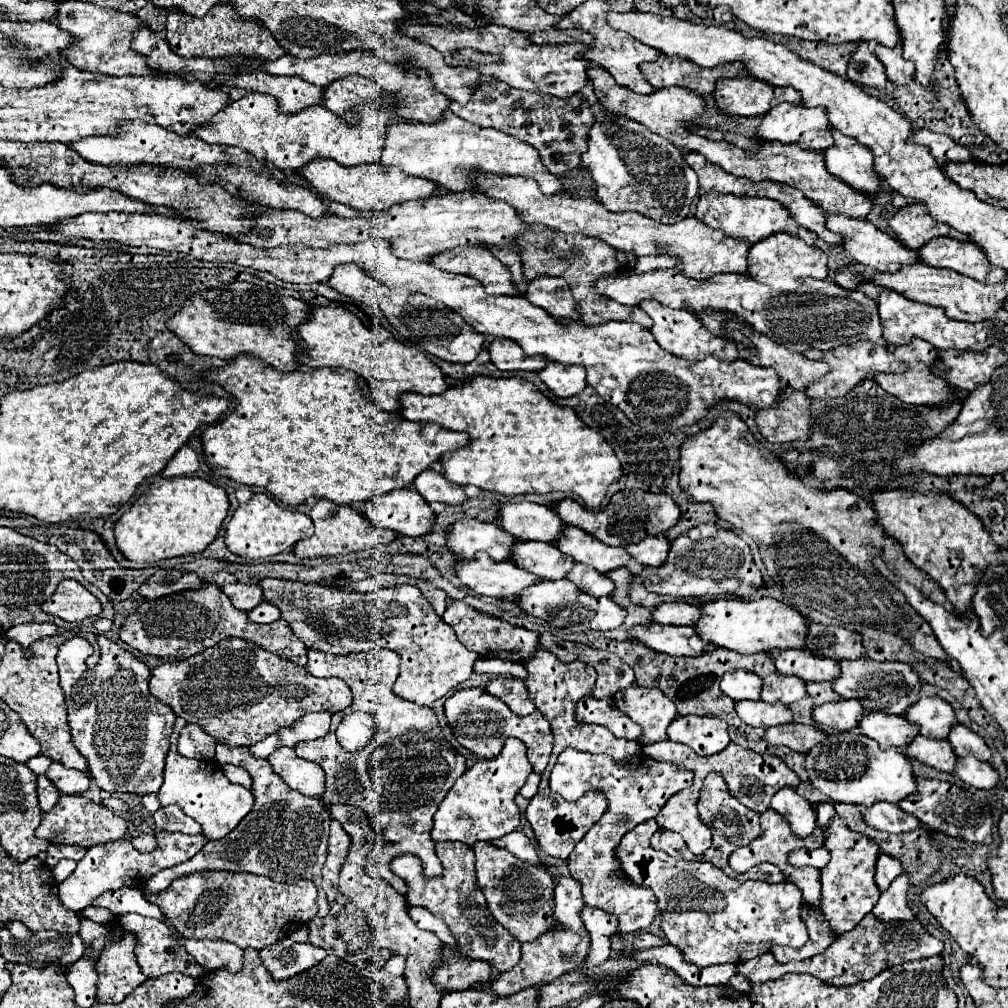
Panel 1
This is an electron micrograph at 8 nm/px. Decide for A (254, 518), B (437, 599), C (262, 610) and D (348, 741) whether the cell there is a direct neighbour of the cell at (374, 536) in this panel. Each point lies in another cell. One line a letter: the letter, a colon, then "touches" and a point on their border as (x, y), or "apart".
A: touches (311, 535)
B: apart
C: apart
D: apart

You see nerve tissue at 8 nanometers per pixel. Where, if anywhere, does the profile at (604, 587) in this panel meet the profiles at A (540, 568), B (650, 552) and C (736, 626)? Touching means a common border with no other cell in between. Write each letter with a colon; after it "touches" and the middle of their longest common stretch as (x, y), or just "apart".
A: touches (569, 570)
B: apart
C: apart

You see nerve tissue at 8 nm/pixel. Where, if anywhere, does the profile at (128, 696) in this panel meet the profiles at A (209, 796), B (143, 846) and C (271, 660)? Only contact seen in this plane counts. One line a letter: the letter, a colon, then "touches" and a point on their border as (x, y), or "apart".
A: touches (166, 754)
B: apart
C: touches (163, 702)

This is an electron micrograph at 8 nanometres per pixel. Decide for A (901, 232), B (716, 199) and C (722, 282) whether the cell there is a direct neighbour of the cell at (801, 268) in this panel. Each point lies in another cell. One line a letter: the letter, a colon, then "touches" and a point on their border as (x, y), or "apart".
A: apart
B: touches (787, 234)
C: touches (783, 292)

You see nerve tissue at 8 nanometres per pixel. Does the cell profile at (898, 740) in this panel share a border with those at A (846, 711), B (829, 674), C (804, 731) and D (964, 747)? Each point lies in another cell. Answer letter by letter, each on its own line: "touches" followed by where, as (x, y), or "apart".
A: touches (859, 719)
B: apart
C: apart
D: apart

